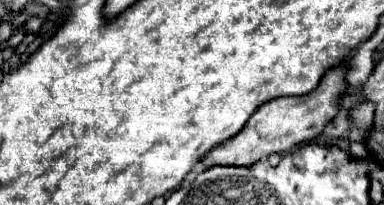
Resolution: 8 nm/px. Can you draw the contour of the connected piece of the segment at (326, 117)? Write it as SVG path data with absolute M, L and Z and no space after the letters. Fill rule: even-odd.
M348 65L330 67L312 93L302 97L278 97L264 103L256 109L252 119L248 119L244 131L240 131L236 139L228 139L228 143L222 143L208 153L204 165L252 165L260 159L266 159L270 153L284 153L302 141L318 137L340 111L340 99L346 93L346 71Z

